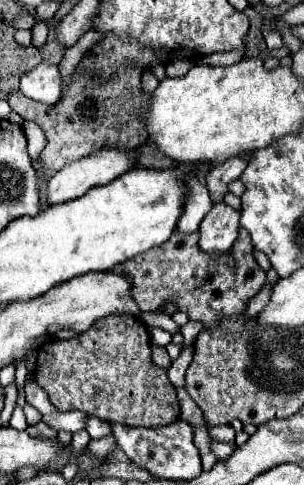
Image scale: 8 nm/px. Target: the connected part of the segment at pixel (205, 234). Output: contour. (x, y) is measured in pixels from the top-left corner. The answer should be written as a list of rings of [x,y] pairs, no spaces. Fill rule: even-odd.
[[[221,203],[205,215],[199,227],[199,247],[207,253],[225,253],[233,247],[239,231],[239,211]]]

